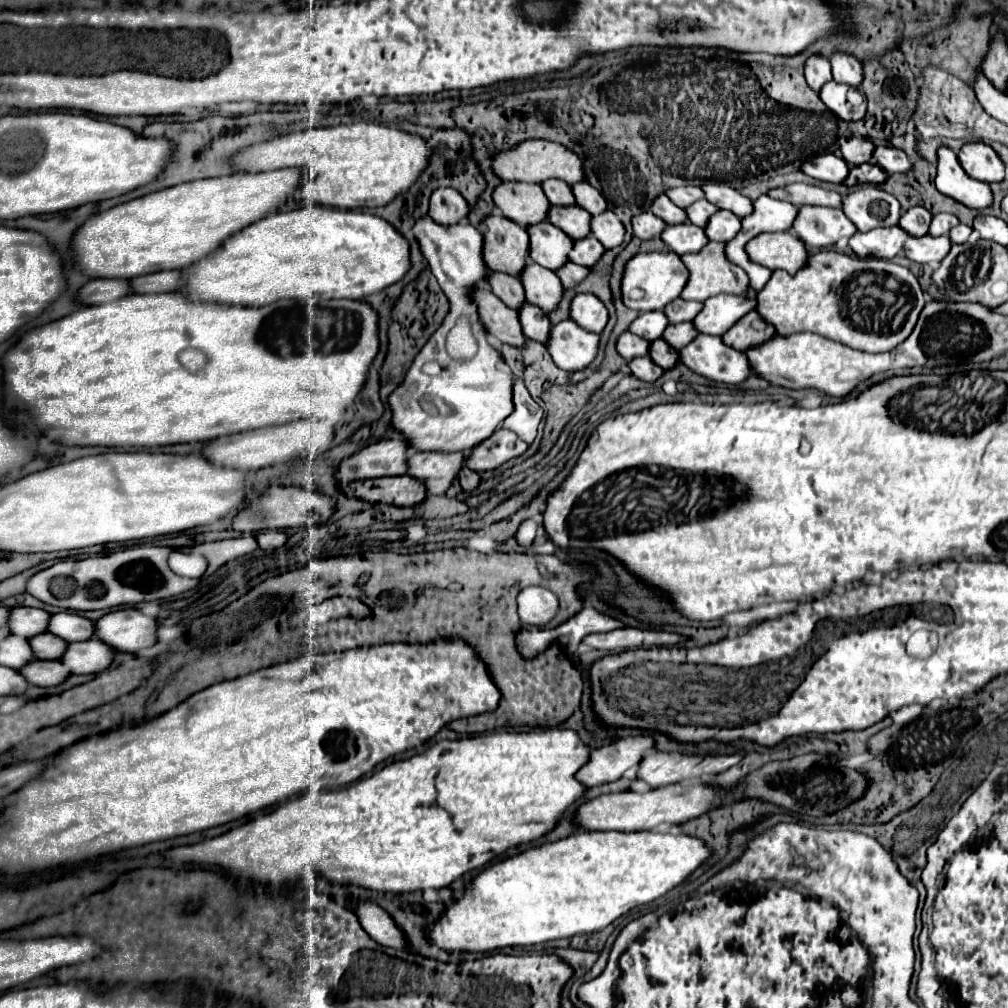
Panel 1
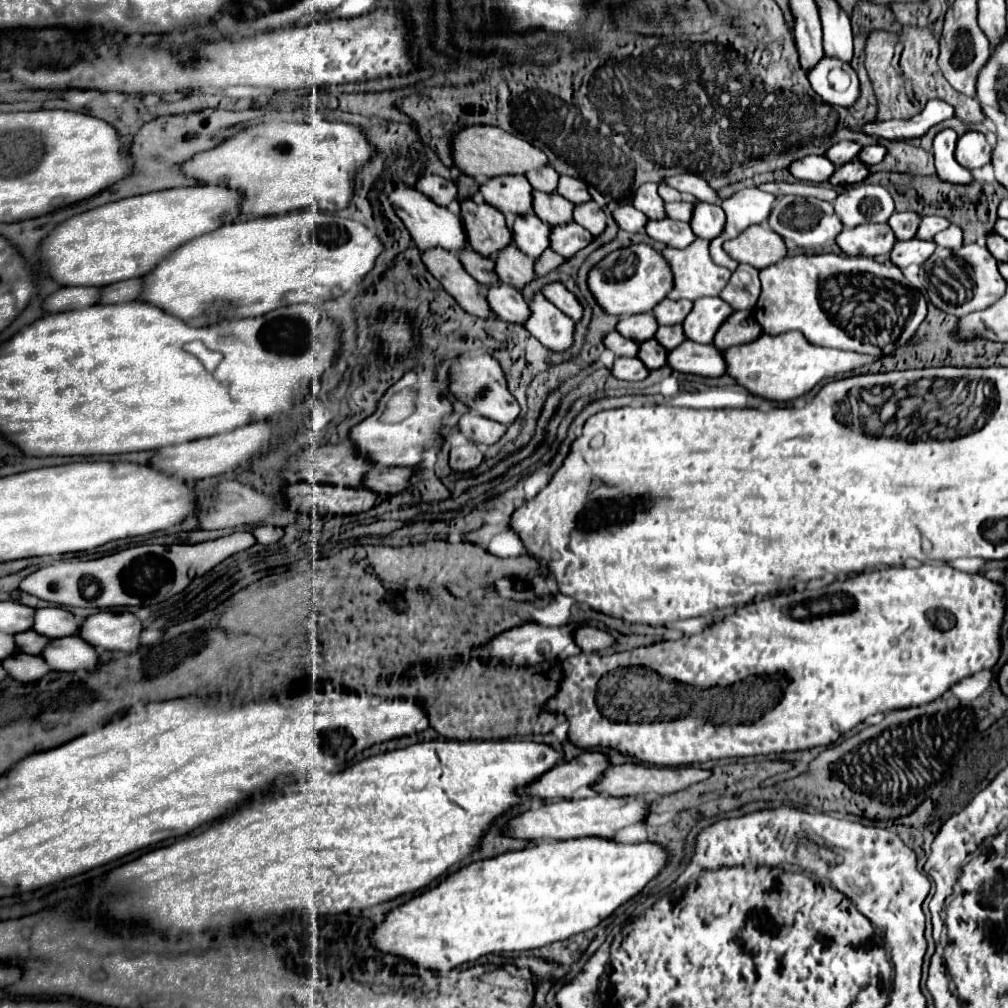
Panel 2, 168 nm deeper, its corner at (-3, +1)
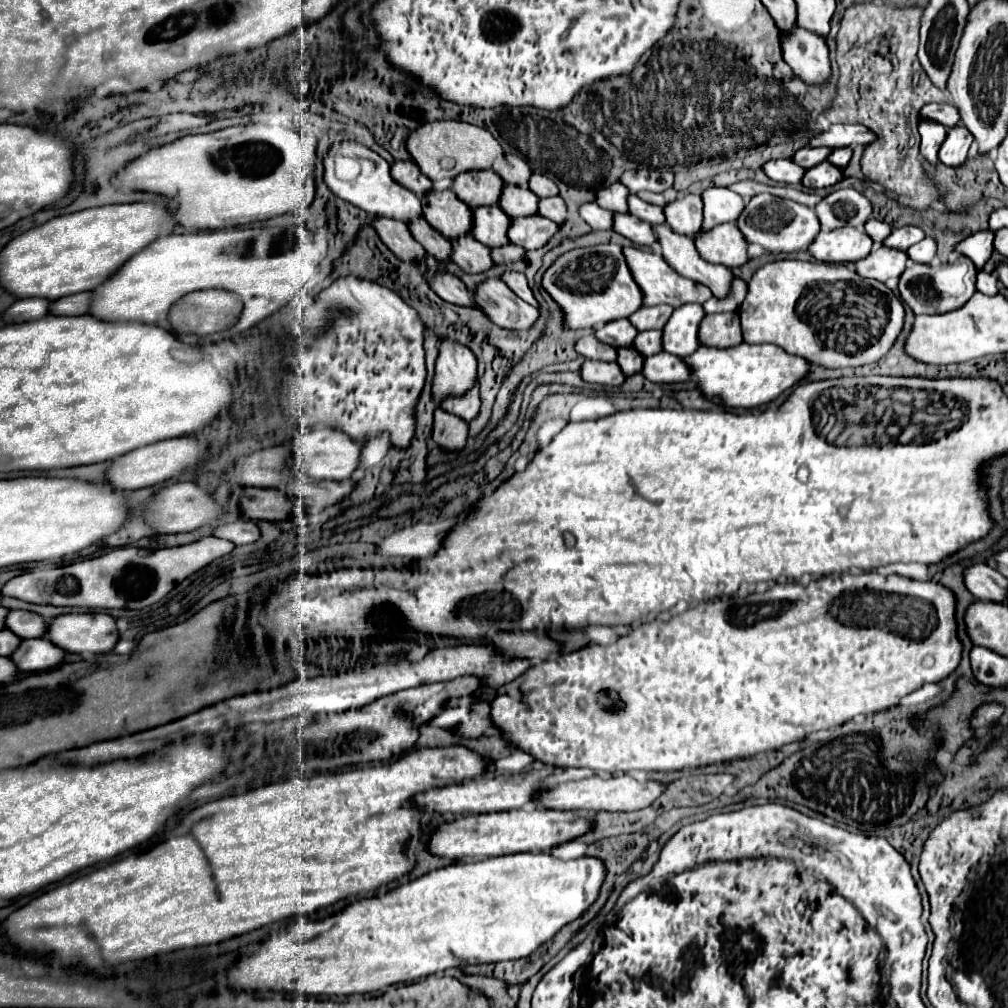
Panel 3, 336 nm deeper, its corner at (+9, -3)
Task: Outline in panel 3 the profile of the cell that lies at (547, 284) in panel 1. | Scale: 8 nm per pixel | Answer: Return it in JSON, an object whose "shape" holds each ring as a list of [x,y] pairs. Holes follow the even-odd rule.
{"shape":[[[461,235],[451,239],[451,261],[457,263],[465,273],[483,273],[487,271],[493,261],[489,257],[489,247],[479,243],[473,235]]]}

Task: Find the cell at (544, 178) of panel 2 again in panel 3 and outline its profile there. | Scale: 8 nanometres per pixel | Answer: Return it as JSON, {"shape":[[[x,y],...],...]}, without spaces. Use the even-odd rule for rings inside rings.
{"shape":[[[505,153],[503,157],[499,157],[493,163],[493,171],[505,183],[513,183],[513,185],[519,185],[519,187],[527,187],[527,179],[531,175],[531,169],[525,163],[525,159],[521,159],[519,155],[513,155],[513,153]]]}

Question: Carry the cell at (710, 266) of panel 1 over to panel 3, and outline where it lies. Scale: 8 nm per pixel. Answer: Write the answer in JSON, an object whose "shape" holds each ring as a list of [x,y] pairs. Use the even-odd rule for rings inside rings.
{"shape":[[[623,247],[623,255],[625,255],[627,267],[629,267],[635,283],[639,285],[639,289],[643,293],[643,307],[661,305],[661,303],[671,305],[671,307],[681,307],[685,303],[705,303],[707,299],[713,297],[709,287],[703,287],[701,283],[695,283],[695,281],[671,271],[671,267],[663,261],[663,257],[659,253],[645,251],[641,247]]]}

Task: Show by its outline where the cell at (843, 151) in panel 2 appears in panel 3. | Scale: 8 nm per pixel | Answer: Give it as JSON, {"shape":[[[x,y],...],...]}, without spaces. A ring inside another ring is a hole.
{"shape":[[[801,147],[799,151],[795,151],[791,161],[801,165],[803,169],[809,169],[809,167],[815,167],[817,163],[825,161],[829,153],[831,153],[831,149],[827,149],[827,147]]]}

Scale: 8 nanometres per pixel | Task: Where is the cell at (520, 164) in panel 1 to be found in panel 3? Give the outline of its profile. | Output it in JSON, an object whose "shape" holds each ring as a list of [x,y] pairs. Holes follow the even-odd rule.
{"shape":[[[431,121],[419,125],[407,137],[407,151],[431,181],[439,181],[443,177],[453,179],[461,171],[489,169],[491,163],[503,155],[499,141],[487,129],[463,121]]]}

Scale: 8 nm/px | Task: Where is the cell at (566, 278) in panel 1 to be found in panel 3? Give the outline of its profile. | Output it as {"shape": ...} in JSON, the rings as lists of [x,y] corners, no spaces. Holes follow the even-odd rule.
{"shape":[[[513,243],[491,249],[491,257],[495,259],[495,263],[511,263],[511,261],[521,259],[523,255],[525,255],[525,249],[519,247],[519,245],[513,245]]]}

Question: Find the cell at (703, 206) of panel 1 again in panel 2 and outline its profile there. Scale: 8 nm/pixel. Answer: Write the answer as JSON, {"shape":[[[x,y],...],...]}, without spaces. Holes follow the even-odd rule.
{"shape":[[[665,203],[667,207],[667,215],[671,219],[677,219],[677,221],[691,221],[693,217],[693,207],[695,203]]]}

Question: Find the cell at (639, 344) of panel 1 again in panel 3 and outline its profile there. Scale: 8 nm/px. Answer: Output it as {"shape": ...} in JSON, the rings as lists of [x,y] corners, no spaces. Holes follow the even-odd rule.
{"shape":[[[593,335],[581,337],[575,345],[575,351],[583,359],[597,359],[597,361],[615,361],[615,347],[599,343]]]}

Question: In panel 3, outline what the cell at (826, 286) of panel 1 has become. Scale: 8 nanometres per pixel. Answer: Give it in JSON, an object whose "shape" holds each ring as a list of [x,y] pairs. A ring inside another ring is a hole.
{"shape":[[[775,261],[755,271],[749,291],[739,307],[743,341],[773,343],[791,355],[799,355],[809,363],[825,369],[859,367],[879,361],[895,343],[903,329],[903,301],[875,279],[859,279],[847,265]],[[827,283],[827,347],[809,325],[807,305],[817,299],[817,285]]]}

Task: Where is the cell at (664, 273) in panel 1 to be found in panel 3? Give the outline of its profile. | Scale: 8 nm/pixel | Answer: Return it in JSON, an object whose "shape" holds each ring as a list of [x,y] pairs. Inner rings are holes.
{"shape":[[[615,243],[571,249],[559,255],[543,273],[541,287],[553,297],[563,311],[563,327],[567,329],[599,329],[601,325],[629,317],[641,307],[643,295],[627,271],[621,247]]]}

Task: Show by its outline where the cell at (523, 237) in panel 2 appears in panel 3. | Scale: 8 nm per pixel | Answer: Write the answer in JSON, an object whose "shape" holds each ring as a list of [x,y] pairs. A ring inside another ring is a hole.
{"shape":[[[475,207],[471,209],[471,235],[487,247],[501,247],[507,245],[507,223],[511,221],[503,211],[493,207]]]}

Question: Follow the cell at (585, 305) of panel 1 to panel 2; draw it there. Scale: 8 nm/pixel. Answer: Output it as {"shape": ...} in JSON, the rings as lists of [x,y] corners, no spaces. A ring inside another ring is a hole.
{"shape":[[[551,283],[543,289],[543,295],[557,307],[561,309],[565,315],[569,315],[575,323],[583,319],[583,305],[579,303],[579,299],[561,283]]]}

